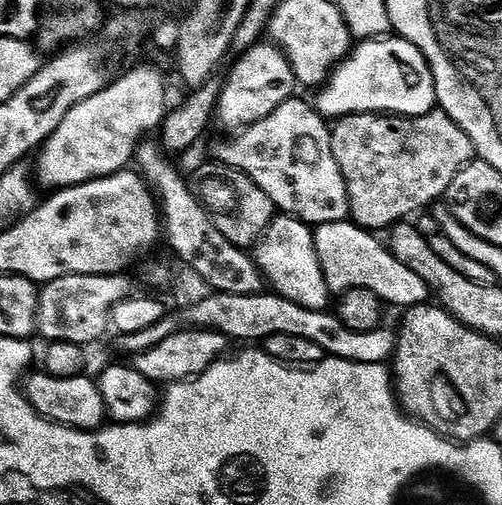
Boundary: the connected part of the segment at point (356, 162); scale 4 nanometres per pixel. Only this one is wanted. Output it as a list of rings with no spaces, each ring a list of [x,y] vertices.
[[[441,109],[417,118],[415,123],[400,123],[402,125],[397,129],[388,125],[388,121],[385,114],[357,113],[339,118],[330,134],[332,153],[346,183],[351,220],[373,233],[378,229],[387,230],[441,196],[443,198],[459,170],[471,164],[476,157],[471,137]]]

